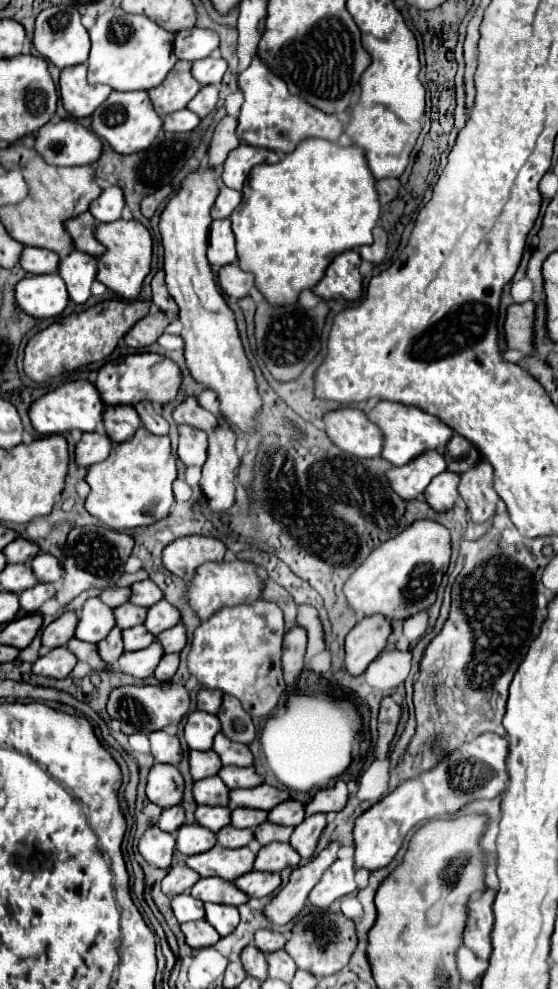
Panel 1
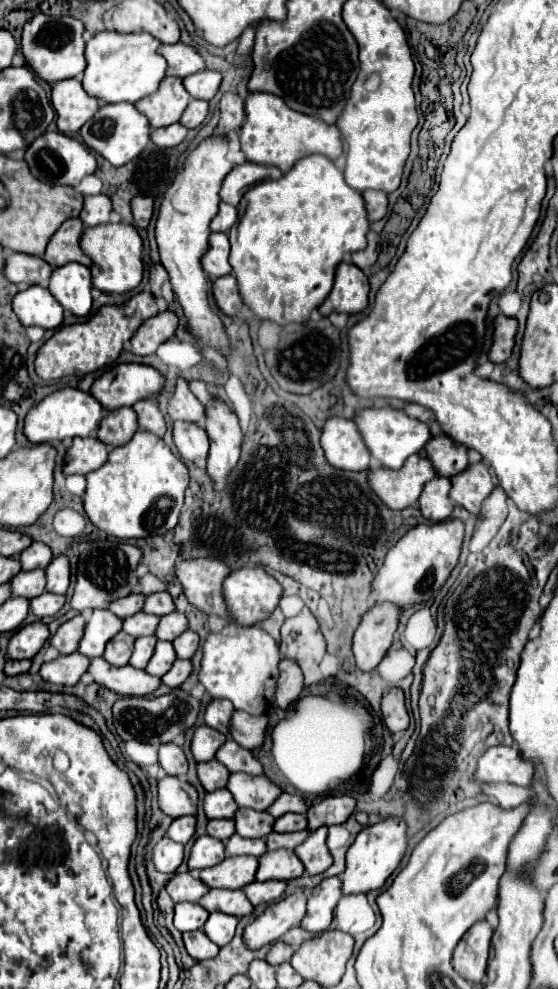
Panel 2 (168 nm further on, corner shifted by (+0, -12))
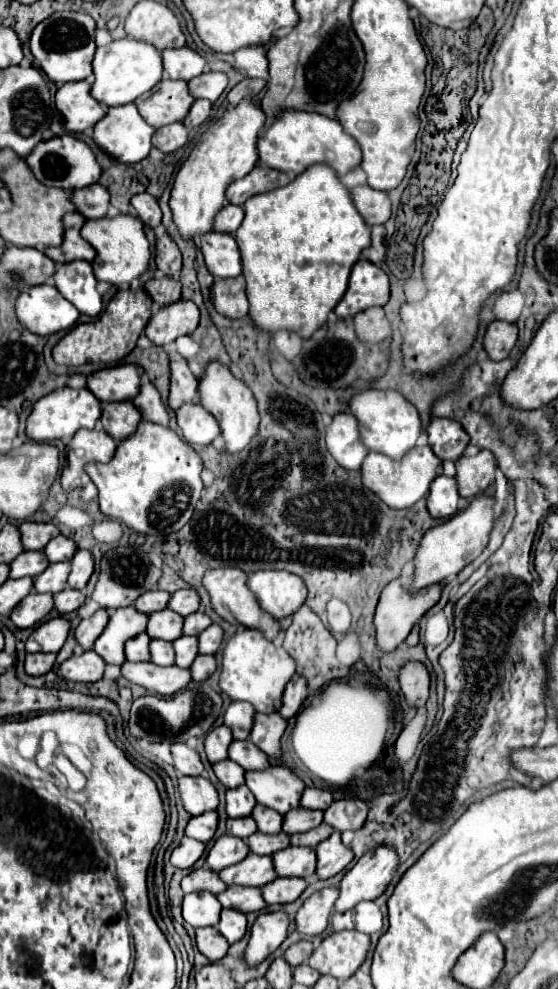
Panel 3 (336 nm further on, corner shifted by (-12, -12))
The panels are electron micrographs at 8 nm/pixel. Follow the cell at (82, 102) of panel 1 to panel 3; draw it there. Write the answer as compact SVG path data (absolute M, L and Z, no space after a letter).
M87 78L79 82L67 82L57 90L55 104L65 118L65 128L69 132L77 134L93 128L105 116L105 106L97 102L89 92L91 84L93 78Z

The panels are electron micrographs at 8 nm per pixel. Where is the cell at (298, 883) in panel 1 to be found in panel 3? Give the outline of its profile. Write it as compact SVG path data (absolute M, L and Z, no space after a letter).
M283 910L259 914L259 918L251 928L251 938L245 950L247 964L259 964L269 954L273 954L281 946L281 942L287 938L289 924L291 920Z

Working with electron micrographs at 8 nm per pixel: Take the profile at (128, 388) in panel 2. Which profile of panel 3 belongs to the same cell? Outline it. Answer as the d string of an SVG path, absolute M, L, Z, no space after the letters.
M121 364L99 370L89 376L87 388L101 402L127 402L139 394L143 368L135 364Z

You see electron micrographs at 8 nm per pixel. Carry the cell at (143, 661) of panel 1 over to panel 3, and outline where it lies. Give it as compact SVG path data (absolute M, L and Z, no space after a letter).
M181 636L173 642L175 648L175 666L179 668L189 668L195 660L197 652L197 638L195 636Z

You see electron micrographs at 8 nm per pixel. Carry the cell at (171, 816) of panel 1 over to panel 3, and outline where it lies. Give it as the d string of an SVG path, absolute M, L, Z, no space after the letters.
M205 812L203 816L195 816L189 820L185 828L185 836L195 838L199 842L209 842L217 830L217 812Z

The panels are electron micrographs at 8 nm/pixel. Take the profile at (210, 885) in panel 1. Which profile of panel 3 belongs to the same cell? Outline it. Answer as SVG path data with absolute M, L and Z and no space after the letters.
M229 886L225 892L217 894L217 900L223 908L233 908L243 914L259 912L265 908L265 900L261 896L261 888L247 888L247 886Z

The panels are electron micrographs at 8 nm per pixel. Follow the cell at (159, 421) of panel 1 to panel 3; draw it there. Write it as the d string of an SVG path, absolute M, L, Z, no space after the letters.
M143 382L139 396L133 400L133 404L139 408L141 418L153 424L169 426L169 410L161 400L161 394L151 382Z

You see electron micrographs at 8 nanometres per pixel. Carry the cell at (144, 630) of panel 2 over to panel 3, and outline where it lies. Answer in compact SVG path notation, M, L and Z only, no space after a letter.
M169 608L149 614L149 624L147 624L149 638L163 638L171 642L181 636L181 628L183 628L183 618L171 612Z

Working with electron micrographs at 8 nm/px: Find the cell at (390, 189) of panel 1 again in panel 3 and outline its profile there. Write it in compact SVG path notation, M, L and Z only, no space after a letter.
M355 186L351 188L357 210L363 214L363 220L369 226L385 224L391 216L391 198L387 192L373 190L371 186Z

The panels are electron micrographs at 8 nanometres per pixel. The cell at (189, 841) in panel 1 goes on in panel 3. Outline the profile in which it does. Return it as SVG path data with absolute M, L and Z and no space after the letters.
M225 834L225 836L217 838L213 848L209 850L207 864L213 872L221 872L223 868L233 866L235 862L241 862L247 854L249 854L249 848L241 838Z

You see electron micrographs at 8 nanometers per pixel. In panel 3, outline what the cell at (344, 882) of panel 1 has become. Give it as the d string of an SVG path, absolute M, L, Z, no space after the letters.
M339 886L323 888L313 896L309 896L295 916L297 930L309 936L323 934L325 928L329 926L329 918L333 914L337 898L339 898Z

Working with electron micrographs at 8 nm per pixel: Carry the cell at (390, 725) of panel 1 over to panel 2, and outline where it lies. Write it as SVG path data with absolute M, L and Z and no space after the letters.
M389 688L383 694L381 712L383 712L383 718L385 718L391 734L397 734L409 726L409 714L405 708L405 694L401 688Z

